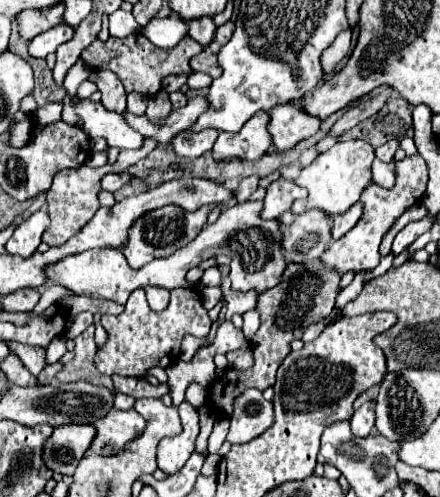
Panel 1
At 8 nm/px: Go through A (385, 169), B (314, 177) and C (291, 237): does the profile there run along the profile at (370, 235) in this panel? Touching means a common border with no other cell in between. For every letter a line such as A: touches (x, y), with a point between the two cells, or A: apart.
A: touches (393, 182)
B: touches (363, 190)
C: touches (326, 249)

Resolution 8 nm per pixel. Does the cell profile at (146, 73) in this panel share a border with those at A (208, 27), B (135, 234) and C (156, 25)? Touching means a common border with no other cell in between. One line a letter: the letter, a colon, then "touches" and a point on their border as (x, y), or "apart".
A: touches (196, 40)
B: apart
C: touches (161, 46)

